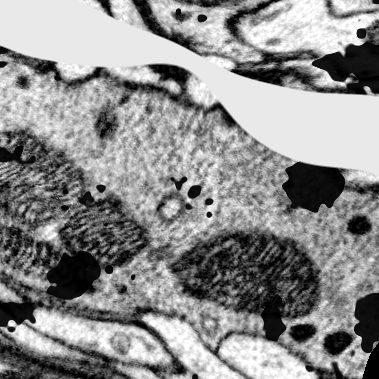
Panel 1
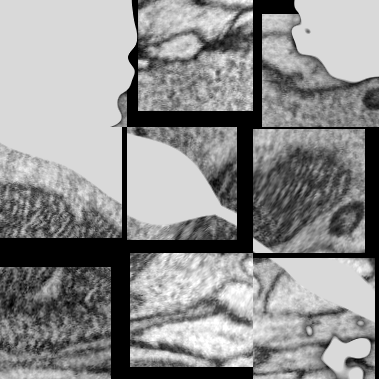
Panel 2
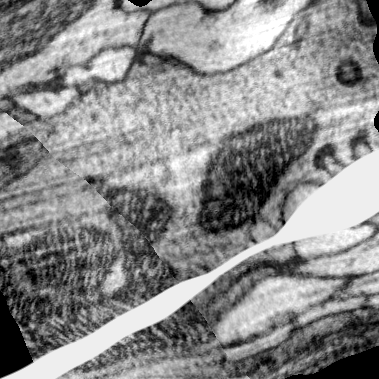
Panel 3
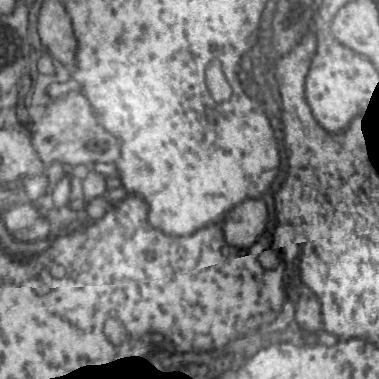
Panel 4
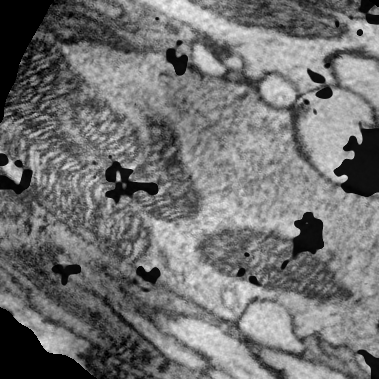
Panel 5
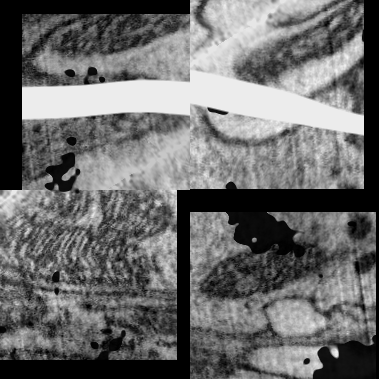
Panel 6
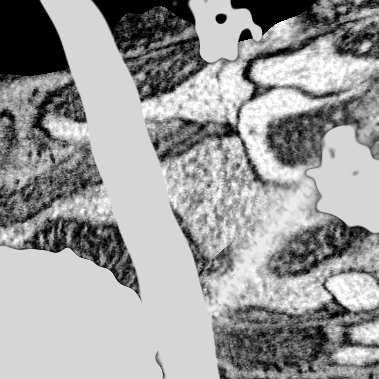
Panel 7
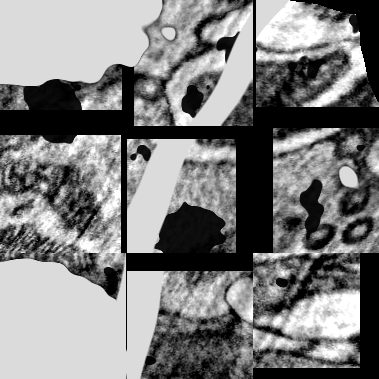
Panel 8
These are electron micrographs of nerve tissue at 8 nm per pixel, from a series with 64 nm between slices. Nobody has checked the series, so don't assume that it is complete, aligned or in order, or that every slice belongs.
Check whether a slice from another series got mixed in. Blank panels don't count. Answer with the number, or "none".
4

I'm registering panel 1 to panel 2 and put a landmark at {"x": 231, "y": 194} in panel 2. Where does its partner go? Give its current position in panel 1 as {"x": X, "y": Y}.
{"x": 223, "y": 259}

